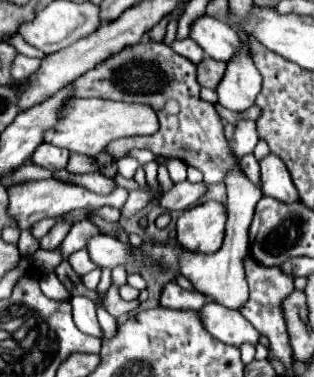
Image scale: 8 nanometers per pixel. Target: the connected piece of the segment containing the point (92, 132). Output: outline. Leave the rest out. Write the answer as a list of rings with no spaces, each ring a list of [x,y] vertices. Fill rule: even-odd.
[[[74,98],[64,104],[60,120],[56,122],[54,128],[50,128],[44,134],[44,142],[94,158],[112,140],[138,136],[138,134],[146,136],[146,134],[154,134],[156,130],[158,130],[158,118],[154,110],[144,104],[126,104],[126,102],[112,102],[100,98],[88,98],[88,100]]]

